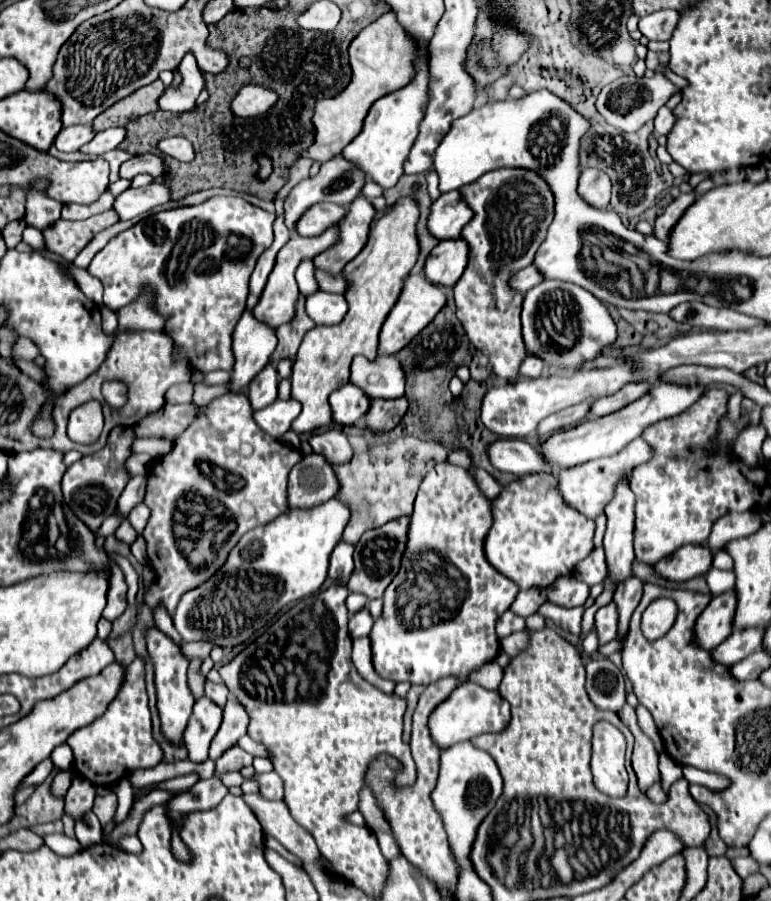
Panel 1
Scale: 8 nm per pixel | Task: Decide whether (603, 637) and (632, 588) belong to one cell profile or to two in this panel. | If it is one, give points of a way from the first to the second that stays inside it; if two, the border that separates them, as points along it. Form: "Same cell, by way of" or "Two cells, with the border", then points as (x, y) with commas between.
Two cells, with the border (613, 601), (616, 603), (618, 613), (616, 639)

